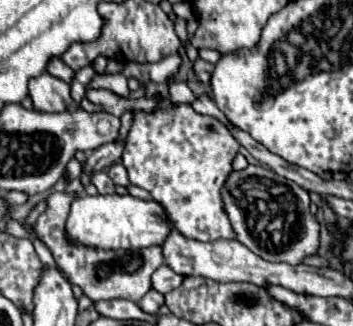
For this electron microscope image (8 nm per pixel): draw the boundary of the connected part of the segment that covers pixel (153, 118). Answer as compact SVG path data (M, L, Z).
M154 96L154 100L156 100L154 112L142 112L142 110L134 112L132 128L124 140L122 164L128 170L130 182L150 192L150 196L166 208L166 214L176 226L176 230L186 238L200 242L234 238L234 230L226 220L226 212L222 212L220 190L226 176L232 172L232 160L240 148L238 140L228 132L228 128L220 120L198 114L190 104L172 104L162 96Z

